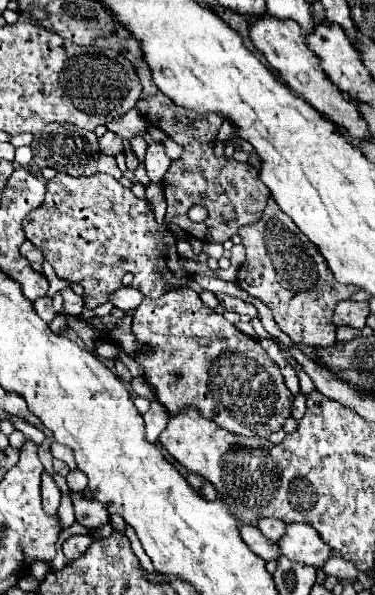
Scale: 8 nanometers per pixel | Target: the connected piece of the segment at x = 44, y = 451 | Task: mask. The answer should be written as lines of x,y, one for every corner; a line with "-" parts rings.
47,437
46,440
38,448
38,458
42,462
44,470
50,475
55,473
52,462
53,456
50,451
50,446
53,440
53,437

